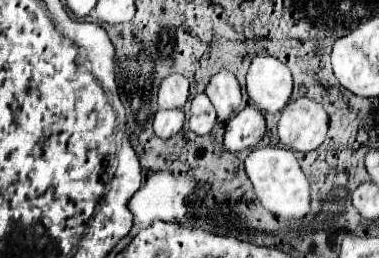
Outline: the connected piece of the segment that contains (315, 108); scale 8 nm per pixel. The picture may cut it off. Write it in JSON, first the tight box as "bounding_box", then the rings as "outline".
{"bounding_box":[278,96,328,150],"outline":[[[302,96],[292,100],[278,122],[280,142],[292,150],[316,150],[328,134],[328,114],[322,104]]]}

